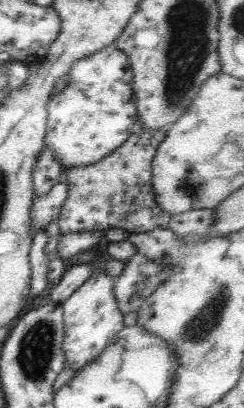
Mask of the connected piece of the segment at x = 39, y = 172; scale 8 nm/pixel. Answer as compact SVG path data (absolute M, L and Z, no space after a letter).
M44 144L41 156L39 156L32 172L34 196L41 197L45 196L47 192L51 192L51 188L55 186L55 183L58 183L58 178L64 170L66 170L65 167L57 162L53 152Z

